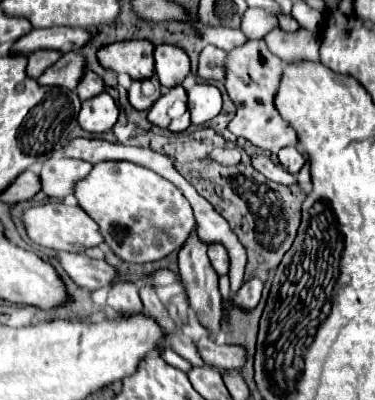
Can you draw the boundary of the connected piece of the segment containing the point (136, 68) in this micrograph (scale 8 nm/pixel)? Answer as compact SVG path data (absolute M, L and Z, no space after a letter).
M121 41L105 45L97 51L101 67L115 73L127 73L131 79L153 77L153 45L149 41Z

